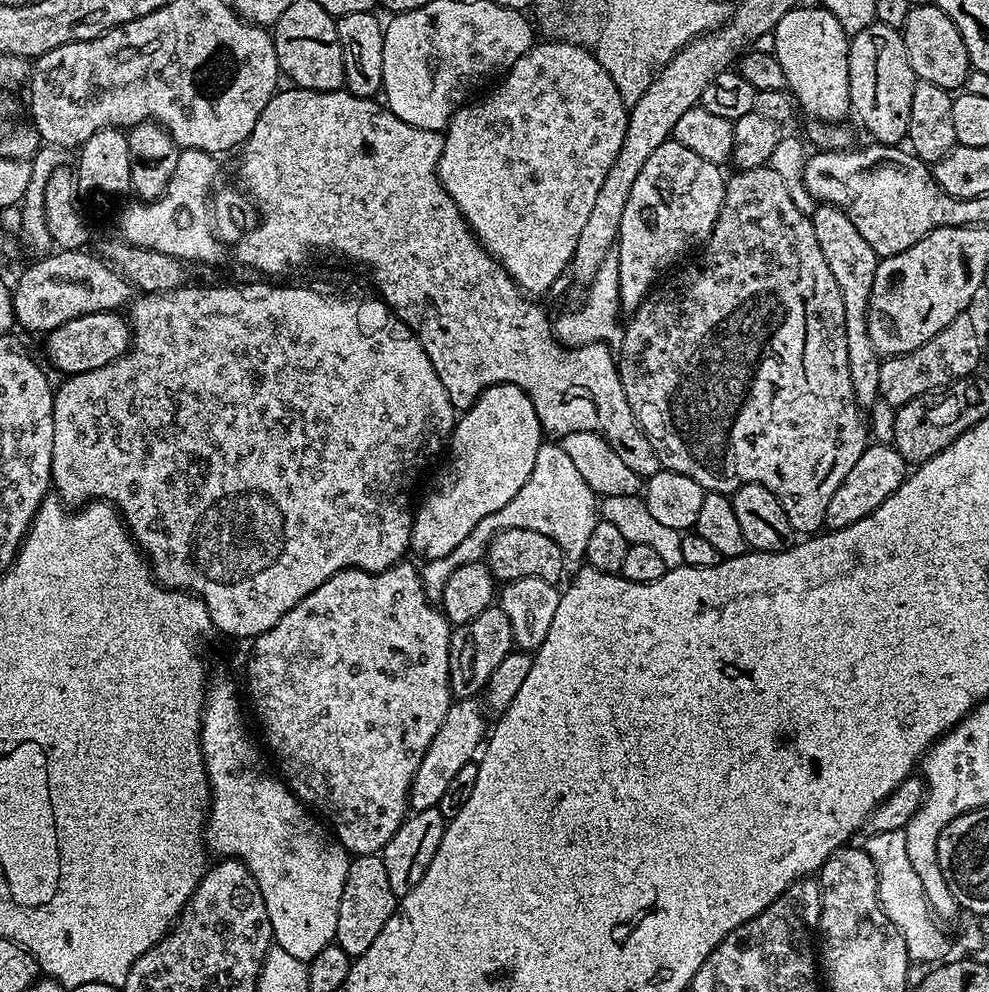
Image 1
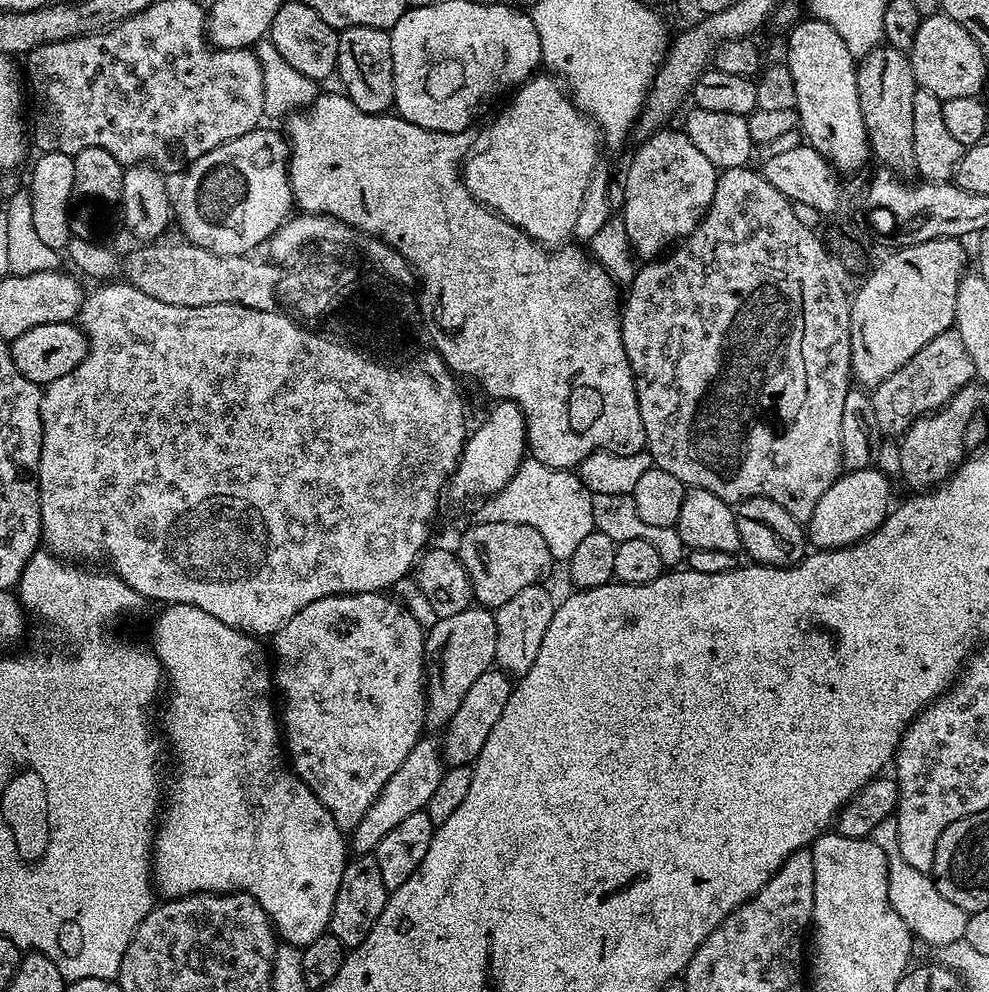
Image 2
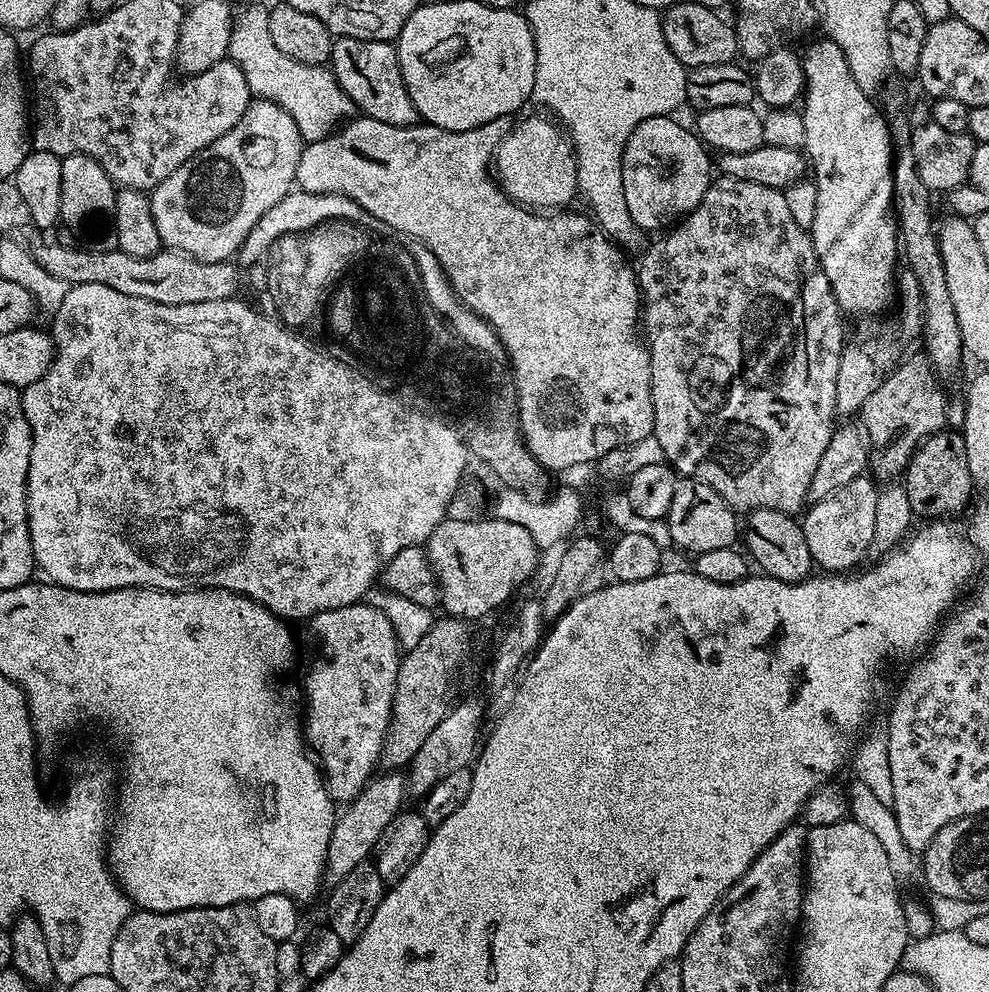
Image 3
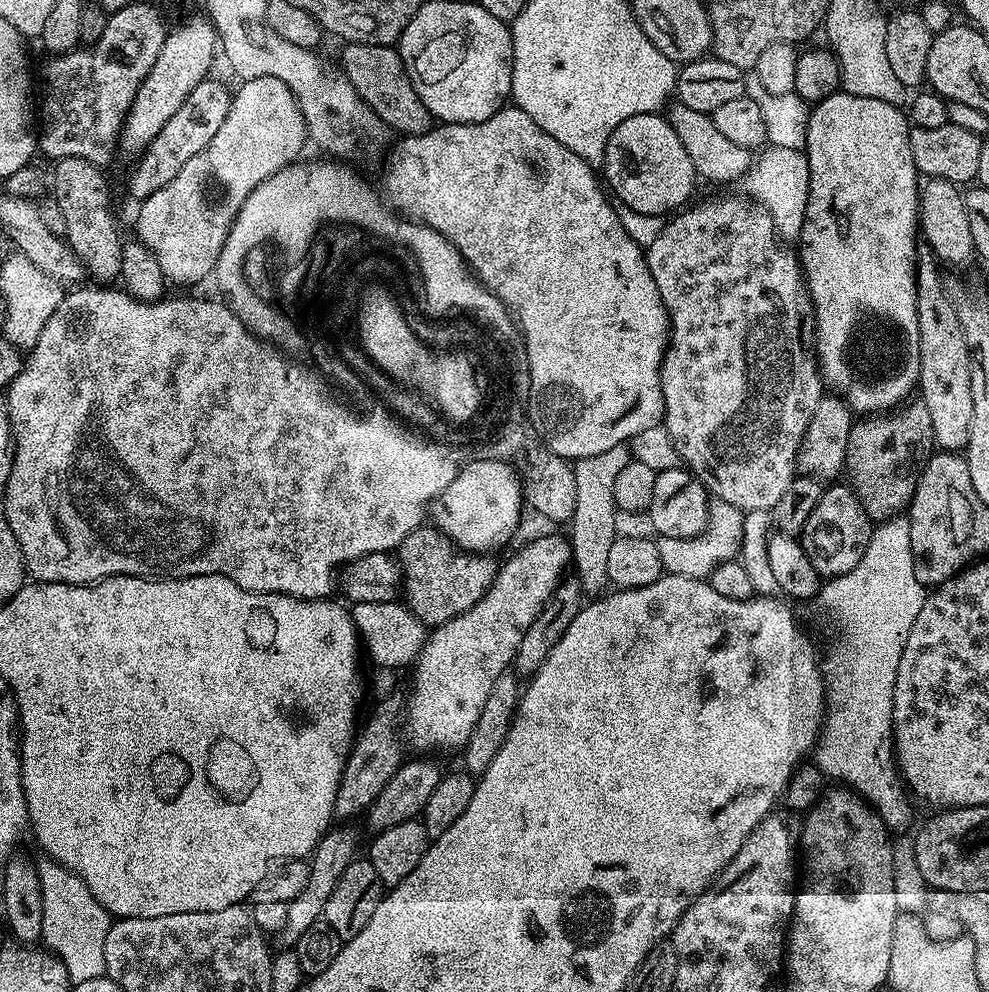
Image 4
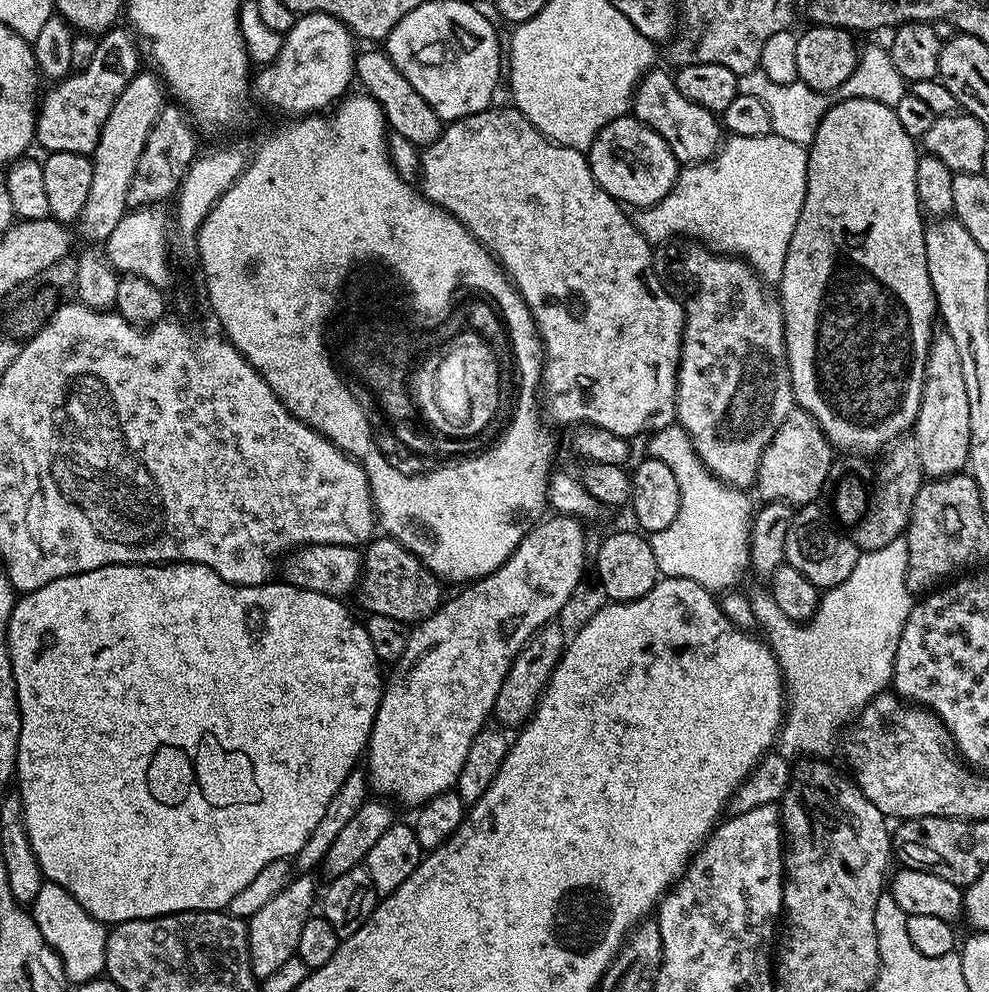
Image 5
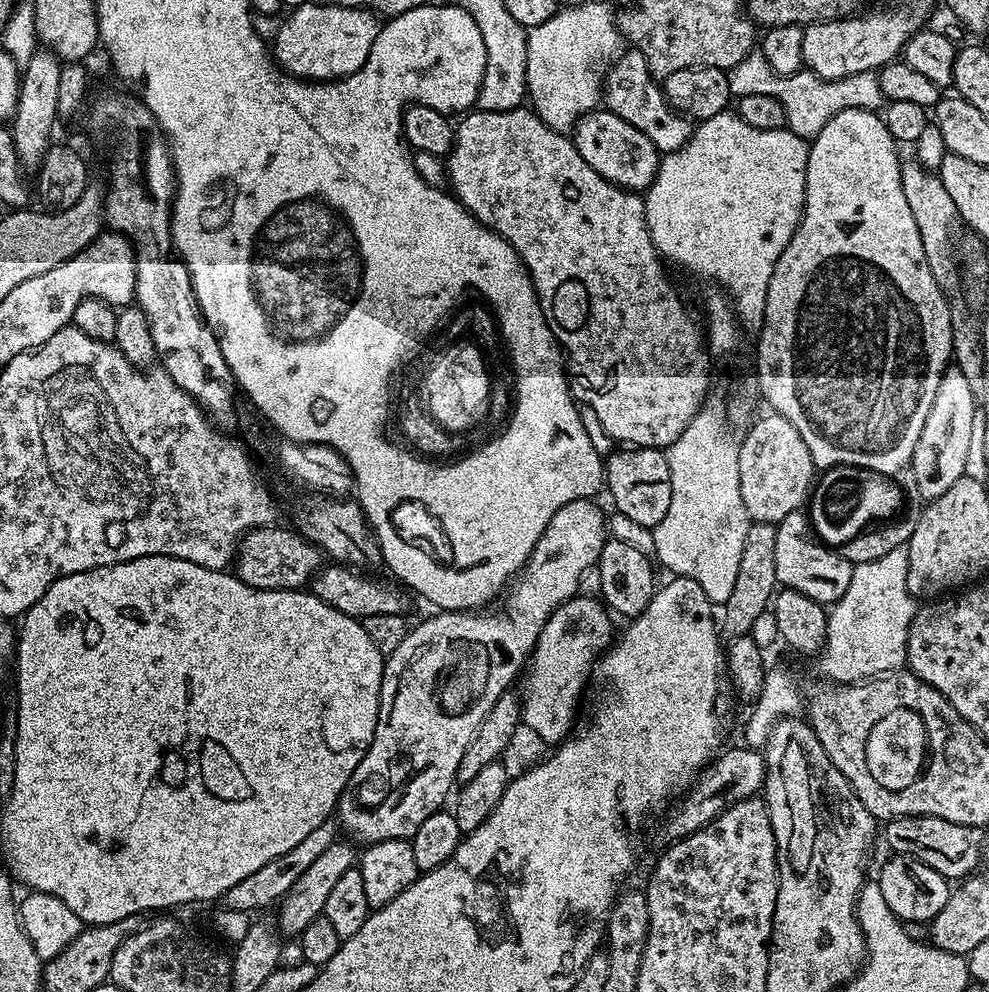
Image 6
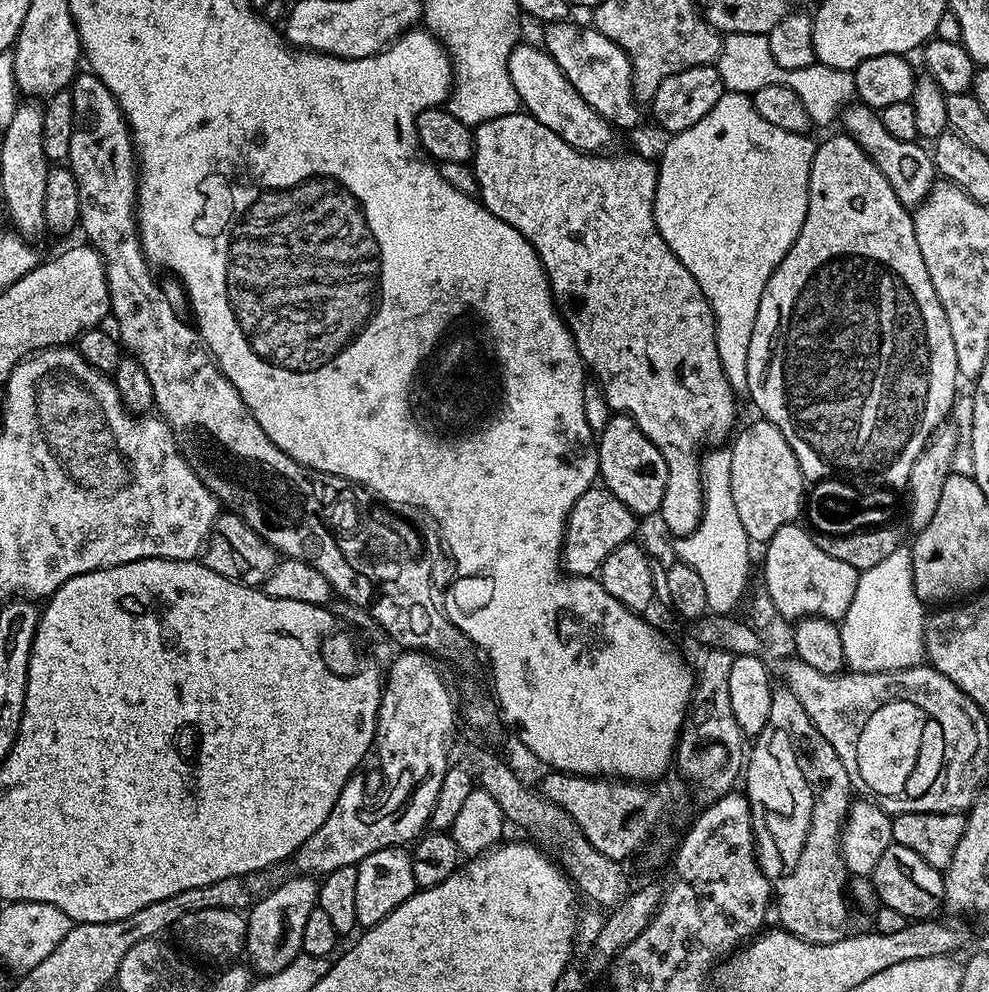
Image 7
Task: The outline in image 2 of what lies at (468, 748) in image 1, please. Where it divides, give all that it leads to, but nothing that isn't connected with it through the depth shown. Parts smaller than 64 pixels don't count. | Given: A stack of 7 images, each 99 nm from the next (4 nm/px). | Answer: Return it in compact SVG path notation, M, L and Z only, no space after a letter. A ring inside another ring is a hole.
M425 734L420 737L414 750L406 754L406 762L402 762L402 766L394 770L394 774L390 774L386 786L382 786L380 797L372 803L370 810L366 810L362 822L358 822L356 829L351 832L350 848L353 853L375 853L378 842L382 842L382 838L386 838L386 834L394 830L398 822L410 818L410 814L418 814L427 809L430 798L438 787L438 782L442 782L446 771L441 741L431 735Z

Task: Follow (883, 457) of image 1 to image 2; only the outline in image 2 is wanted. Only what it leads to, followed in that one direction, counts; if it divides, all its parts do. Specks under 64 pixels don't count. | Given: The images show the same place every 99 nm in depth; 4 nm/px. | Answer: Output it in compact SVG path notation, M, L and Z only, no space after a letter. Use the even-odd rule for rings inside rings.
M875 466L845 471L832 483L830 490L818 498L818 506L814 506L814 514L810 514L806 525L807 543L816 550L848 548L877 532L893 503L892 488L888 484L891 484L889 477Z

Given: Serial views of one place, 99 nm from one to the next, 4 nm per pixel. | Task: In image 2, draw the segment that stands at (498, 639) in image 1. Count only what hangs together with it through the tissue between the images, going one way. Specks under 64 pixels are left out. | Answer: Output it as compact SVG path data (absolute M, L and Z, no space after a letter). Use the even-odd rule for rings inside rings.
M469 606L458 614L450 614L450 618L439 618L432 628L427 629L424 637L424 654L426 657L426 711L424 722L429 729L443 729L450 722L455 711L458 710L462 698L469 693L470 686L481 677L484 671L495 665L497 642L496 617L483 606Z

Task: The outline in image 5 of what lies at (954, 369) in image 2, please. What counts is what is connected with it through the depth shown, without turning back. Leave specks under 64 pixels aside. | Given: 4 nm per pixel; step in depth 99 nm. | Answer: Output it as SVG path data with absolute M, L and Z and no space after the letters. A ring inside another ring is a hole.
M896 442L883 453L884 461L876 468L876 485L870 488L867 512L851 529L852 541L861 552L882 550L890 542L901 539L907 533L910 514L914 510L914 498L926 477L915 443Z

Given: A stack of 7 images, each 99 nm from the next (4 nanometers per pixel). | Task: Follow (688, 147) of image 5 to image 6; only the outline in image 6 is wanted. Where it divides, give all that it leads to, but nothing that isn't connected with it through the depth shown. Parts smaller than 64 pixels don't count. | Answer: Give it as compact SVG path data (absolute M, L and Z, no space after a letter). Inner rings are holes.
M634 47L621 51L615 64L609 67L602 81L602 104L607 111L618 114L622 122L630 122L634 130L642 130L642 134L646 134L646 138L650 138L650 142L654 142L654 146L662 154L678 150L692 137L693 121L669 106L668 100L664 97L663 87L658 83L656 77L650 74L646 66L646 58L642 58L642 54Z

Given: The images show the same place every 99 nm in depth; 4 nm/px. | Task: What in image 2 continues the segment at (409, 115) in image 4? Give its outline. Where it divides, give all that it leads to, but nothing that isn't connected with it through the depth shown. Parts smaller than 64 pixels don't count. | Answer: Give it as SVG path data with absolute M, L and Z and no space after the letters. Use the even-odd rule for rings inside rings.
M354 26L340 32L338 62L335 75L344 83L343 95L349 96L358 106L370 114L387 113L394 104L394 78L392 77L392 55L390 35L385 29L370 26Z

